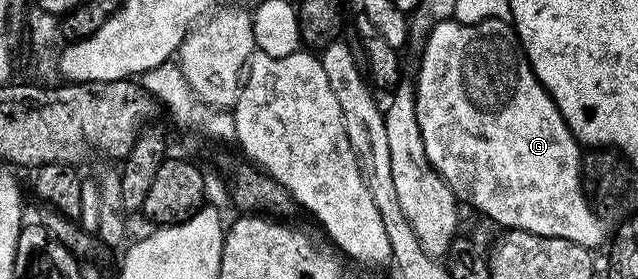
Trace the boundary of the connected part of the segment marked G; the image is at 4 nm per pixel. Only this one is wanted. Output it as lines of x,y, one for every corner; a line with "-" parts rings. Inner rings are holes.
488,19
480,23
460,23
456,20
438,21
425,34
422,45
422,58
418,61
418,82
412,86
414,102
416,103
416,119
420,123
420,135
424,139
424,151
432,163
435,171
444,178
448,187
454,192
455,197
463,206
471,205
479,209
486,217
491,217
498,225
503,225
503,230
519,229
520,231
534,232
540,236
550,236
556,239
571,240
572,243
583,245
584,248
594,251
602,240
605,242
606,225
594,214
594,209
589,205
587,194
584,192
584,182
580,172
580,145
556,107
548,91
538,81
538,76
532,71
522,44
518,42
510,21
497,21

